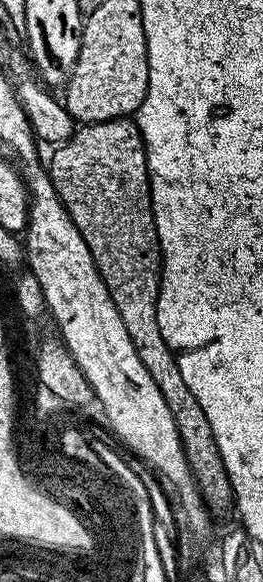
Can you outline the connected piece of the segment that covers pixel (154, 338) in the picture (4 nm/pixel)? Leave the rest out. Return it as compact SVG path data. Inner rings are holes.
M128 117L77 126L73 135L57 146L54 159L46 166L46 170L66 213L70 213L70 221L74 221L78 233L82 233L82 241L86 241L86 249L90 249L90 257L94 257L94 265L114 301L114 309L118 309L118 317L122 317L122 325L126 325L126 333L130 333L130 341L134 341L134 349L138 349L138 357L142 357L142 365L146 365L150 377L154 377L154 385L162 389L162 397L166 397L166 405L170 405L170 417L174 417L174 425L178 429L178 437L182 441L182 449L186 453L186 461L200 491L204 508L212 517L233 514L232 482L220 456L218 441L214 441L214 429L210 429L210 421L206 421L202 405L198 405L194 393L190 393L186 381L182 381L182 369L178 369L176 352L166 345L162 329L158 329L162 260L158 233L154 225L148 162L140 126Z

